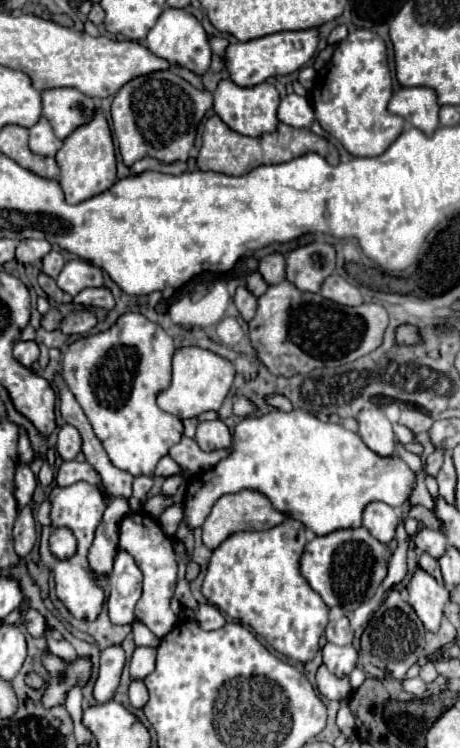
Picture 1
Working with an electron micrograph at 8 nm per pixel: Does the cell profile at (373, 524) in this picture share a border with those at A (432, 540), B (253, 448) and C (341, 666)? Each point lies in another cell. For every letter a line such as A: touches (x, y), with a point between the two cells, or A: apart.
A: apart
B: touches (377, 501)
C: apart

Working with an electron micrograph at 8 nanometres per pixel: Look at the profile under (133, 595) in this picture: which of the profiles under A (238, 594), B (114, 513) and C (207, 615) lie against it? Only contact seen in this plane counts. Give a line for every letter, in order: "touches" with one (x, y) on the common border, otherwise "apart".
A: apart
B: touches (113, 563)
C: apart

